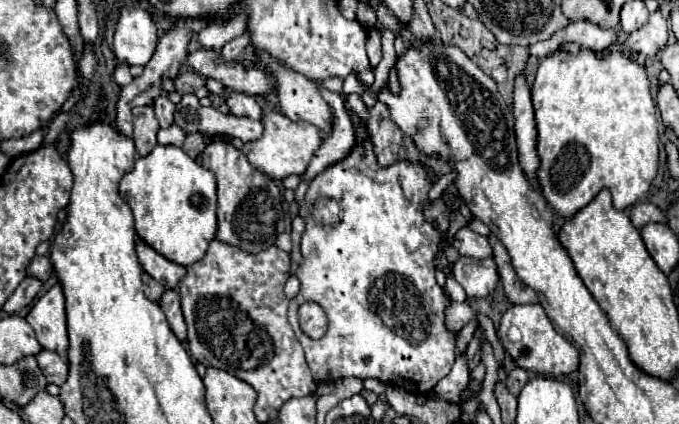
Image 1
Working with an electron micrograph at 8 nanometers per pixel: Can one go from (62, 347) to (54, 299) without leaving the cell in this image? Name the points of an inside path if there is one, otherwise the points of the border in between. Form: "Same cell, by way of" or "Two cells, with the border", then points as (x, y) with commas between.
Same cell, by way of (59, 323)

